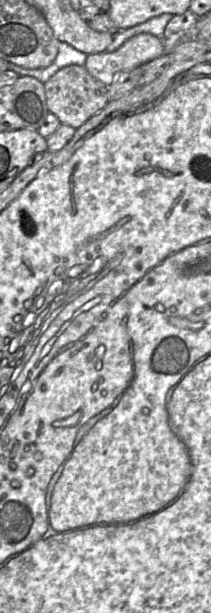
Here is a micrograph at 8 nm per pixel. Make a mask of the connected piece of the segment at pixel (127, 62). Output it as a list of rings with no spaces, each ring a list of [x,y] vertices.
[[[140,33],[113,52],[88,55],[84,66],[91,76],[109,86],[118,75],[164,54],[165,40],[149,33]]]

